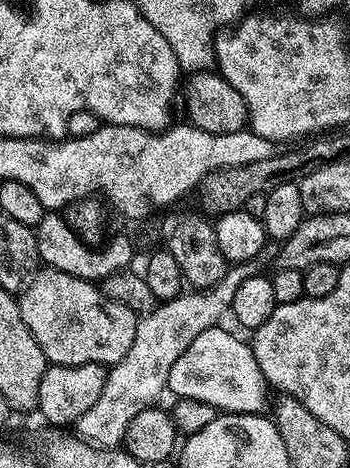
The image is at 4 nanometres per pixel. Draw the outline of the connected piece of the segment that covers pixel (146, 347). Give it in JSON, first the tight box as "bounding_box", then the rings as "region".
{"bounding_box":[77,240,281,448],"region":[[[269,240],[261,248],[261,252],[251,260],[232,263],[225,274],[211,290],[202,292],[184,292],[178,294],[173,300],[159,302],[154,308],[146,311],[139,318],[137,336],[133,336],[133,345],[117,365],[107,371],[105,388],[101,388],[101,396],[97,396],[97,404],[85,412],[77,423],[79,437],[85,439],[93,446],[115,448],[124,441],[137,412],[148,410],[156,405],[159,397],[167,390],[169,372],[173,364],[177,364],[181,352],[201,336],[209,328],[220,325],[228,317],[233,295],[236,294],[238,285],[247,280],[249,276],[266,275],[276,264],[280,254],[281,244]]]}

